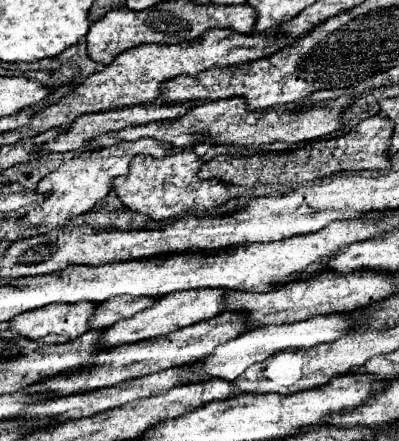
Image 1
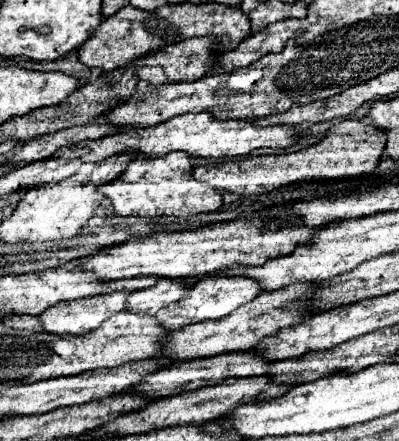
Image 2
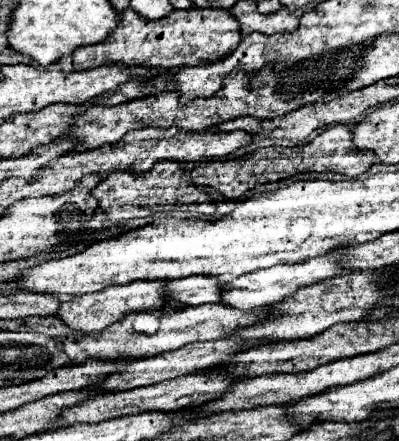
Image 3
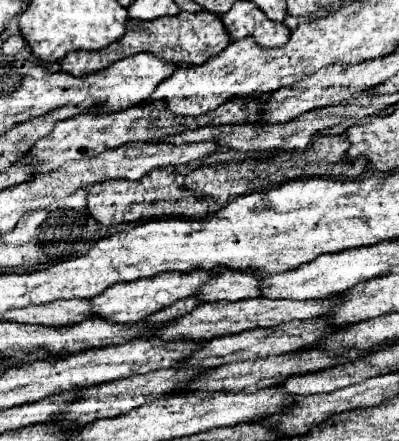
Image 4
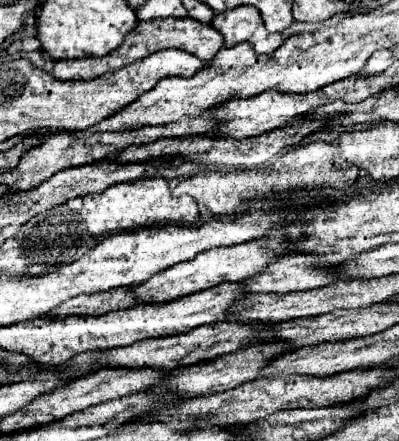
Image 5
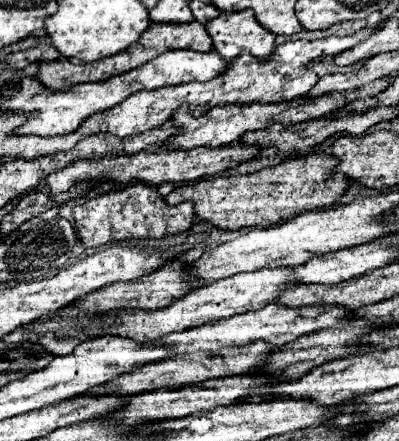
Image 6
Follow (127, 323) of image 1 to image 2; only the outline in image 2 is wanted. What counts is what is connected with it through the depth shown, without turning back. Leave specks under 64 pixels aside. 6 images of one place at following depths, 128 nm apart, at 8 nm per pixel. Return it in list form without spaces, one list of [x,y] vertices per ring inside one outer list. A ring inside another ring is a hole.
[[[220,276],[220,278],[204,278],[200,280],[200,284],[196,284],[190,292],[190,296],[186,296],[184,300],[170,304],[168,308],[162,308],[156,318],[162,324],[168,324],[168,328],[178,330],[184,328],[188,324],[194,322],[202,322],[202,320],[216,320],[216,318],[224,318],[228,316],[232,310],[244,306],[246,302],[254,300],[256,296],[260,296],[264,292],[264,288],[260,286],[260,280],[250,278],[250,276]]]

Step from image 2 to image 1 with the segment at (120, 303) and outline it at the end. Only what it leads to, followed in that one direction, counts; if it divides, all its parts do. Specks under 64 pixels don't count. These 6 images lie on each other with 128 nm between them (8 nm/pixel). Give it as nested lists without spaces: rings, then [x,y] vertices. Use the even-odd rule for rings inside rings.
[[[94,302],[48,304],[48,308],[38,308],[36,312],[16,316],[16,320],[10,322],[10,328],[20,336],[40,340],[44,344],[62,344],[88,332],[88,322],[94,312]]]

